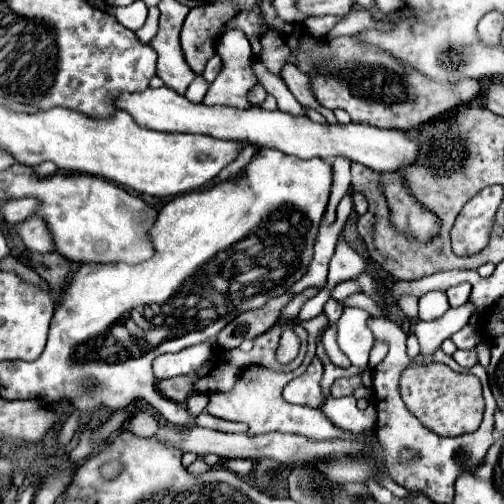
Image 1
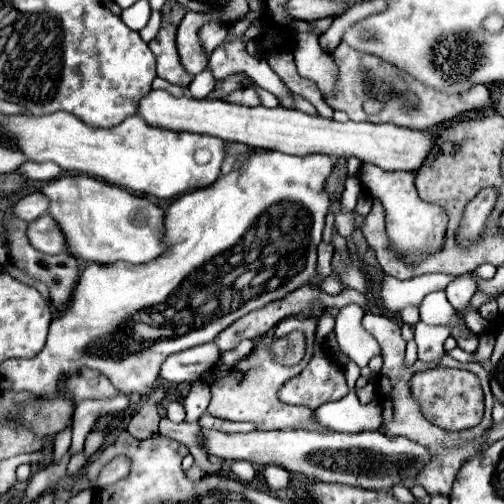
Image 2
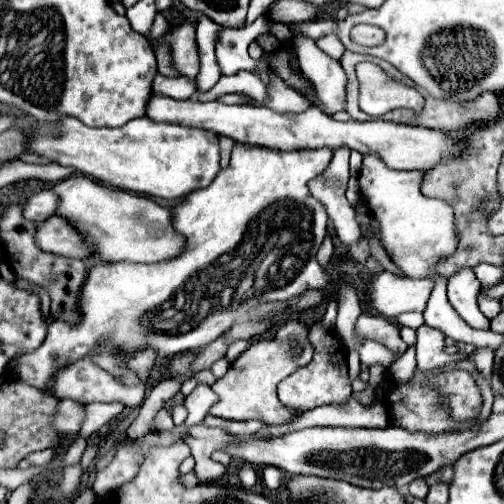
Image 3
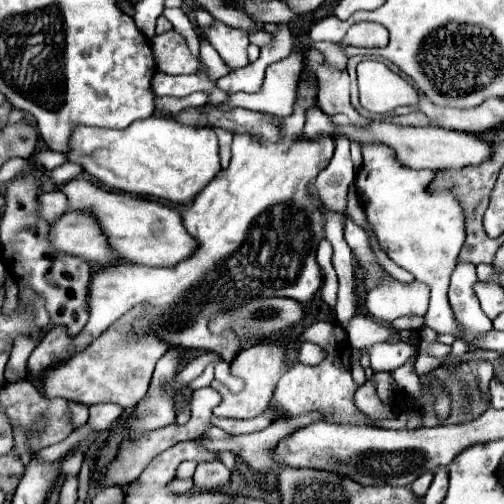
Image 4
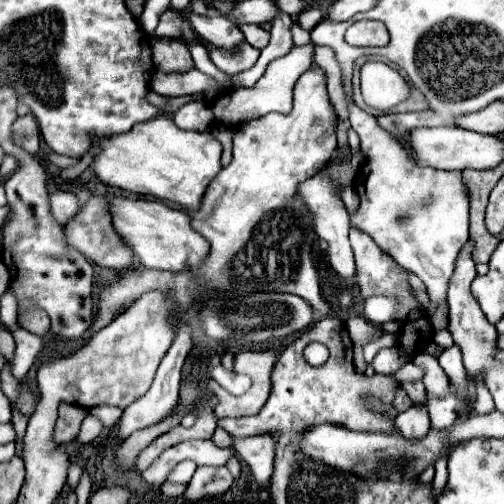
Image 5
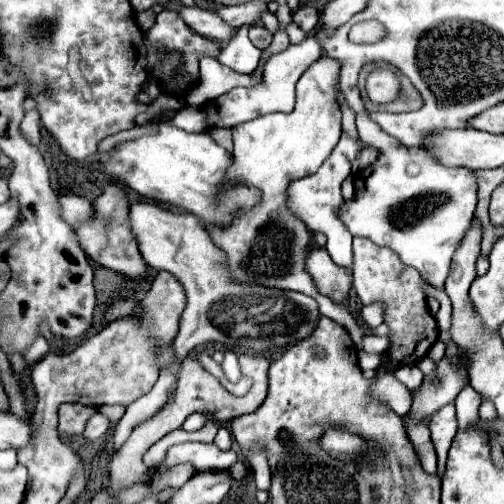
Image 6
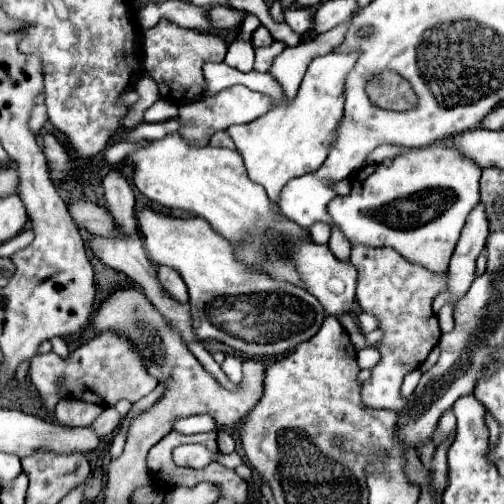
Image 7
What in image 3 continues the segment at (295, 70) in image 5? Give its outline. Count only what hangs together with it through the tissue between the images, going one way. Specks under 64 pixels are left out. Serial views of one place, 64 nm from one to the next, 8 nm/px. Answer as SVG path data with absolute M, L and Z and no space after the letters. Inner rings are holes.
M270 72L270 76L272 80L268 84L268 94L270 94L270 102L266 104L268 108L276 112L304 112L312 106L306 96L286 86L274 72Z

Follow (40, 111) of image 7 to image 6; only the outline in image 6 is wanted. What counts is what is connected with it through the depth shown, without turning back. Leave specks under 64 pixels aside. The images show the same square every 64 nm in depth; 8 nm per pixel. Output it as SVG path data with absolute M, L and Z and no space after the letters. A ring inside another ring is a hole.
M36 110L26 112L26 116L20 124L20 130L24 132L26 140L30 140L30 144L34 144L34 146L40 144L40 116Z

